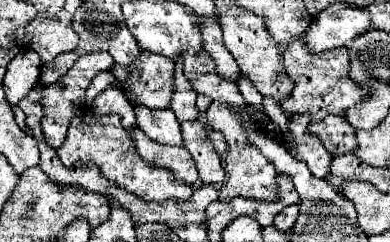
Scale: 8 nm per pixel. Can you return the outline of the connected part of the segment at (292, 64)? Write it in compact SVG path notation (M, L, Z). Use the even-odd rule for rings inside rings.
M294 41L282 51L282 67L284 73L294 81L294 89L286 99L280 99L280 105L288 117L294 115L306 115L310 113L310 121L322 121L326 115L344 115L344 111L358 101L362 101L368 91L358 87L348 77L350 61L348 61L348 49L338 47L322 53L308 53L308 49Z

